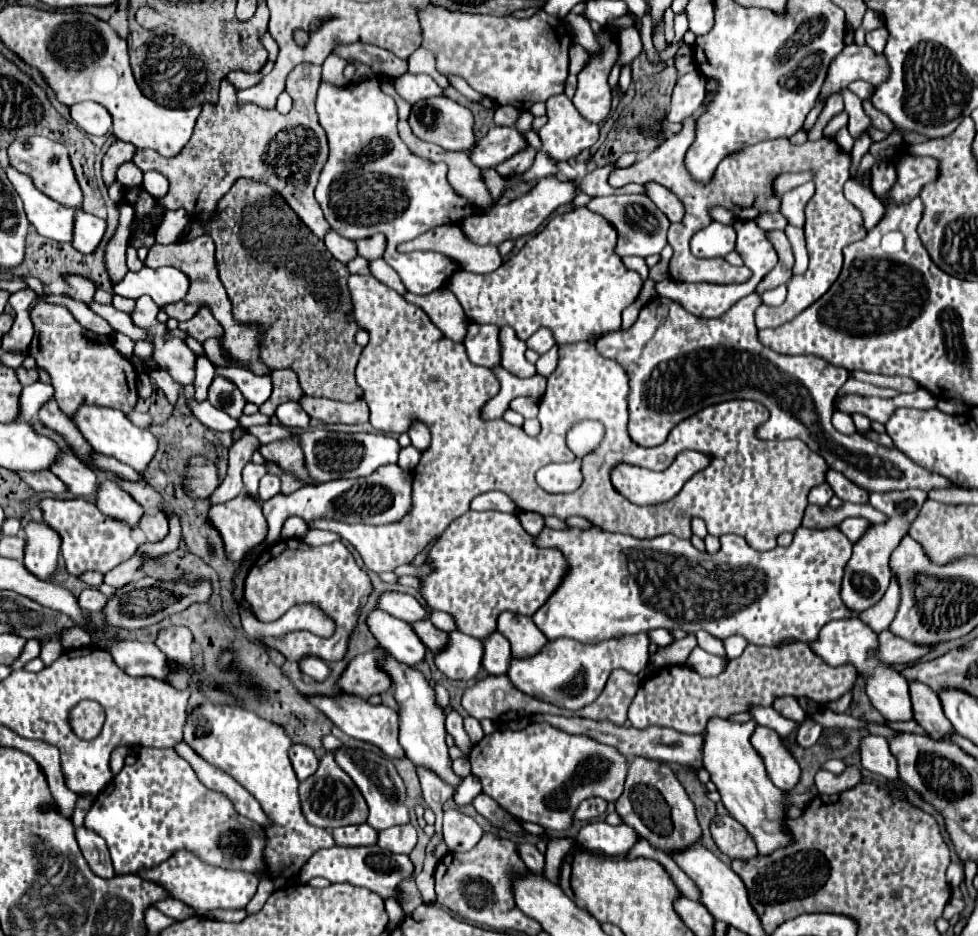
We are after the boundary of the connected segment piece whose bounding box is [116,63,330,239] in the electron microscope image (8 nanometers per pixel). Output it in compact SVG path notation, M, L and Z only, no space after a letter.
M298 65L286 81L286 91L293 100L292 111L280 115L278 111L262 111L254 105L236 105L236 89L222 81L218 103L206 103L196 121L196 129L188 145L182 149L180 157L168 161L158 153L136 151L136 157L130 163L124 163L116 177L124 187L140 185L142 173L152 169L170 181L170 191L160 203L166 209L186 209L188 217L194 217L204 223L210 221L216 213L218 201L230 191L236 179L246 177L258 183L268 183L274 187L282 199L292 207L292 211L302 219L302 223L318 237L324 239L330 231L328 221L322 215L318 201L314 199L314 189L318 175L328 159L328 141L326 133L316 117L315 101L320 85L320 67L318 65Z

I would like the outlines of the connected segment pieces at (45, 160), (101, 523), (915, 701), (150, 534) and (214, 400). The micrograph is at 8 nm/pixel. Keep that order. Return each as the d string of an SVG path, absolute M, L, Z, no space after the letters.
M20 137L20 139L14 139L10 143L8 157L10 157L10 165L16 167L22 173L28 173L32 177L34 185L42 193L46 193L54 201L58 201L62 205L68 205L72 209L82 207L82 191L80 191L80 185L74 177L72 165L66 159L66 149L64 149L62 143L50 141L46 137Z
M42 499L40 509L44 513L44 521L58 532L62 539L60 552L64 557L64 567L70 575L80 577L86 571L98 571L108 573L126 559L130 559L138 545L134 543L130 535L130 527L114 521L110 517L104 517L100 509L94 503L88 503L86 499Z
M910 683L910 697L912 697L912 709L916 723L926 731L926 735L934 741L944 739L946 735L952 735L952 723L946 719L940 697L932 689L920 683Z
M160 511L146 513L140 521L140 529L144 531L144 535L150 543L158 543L168 535L168 519Z
M214 377L210 389L208 389L208 403L214 405L216 409L226 411L230 417L238 419L242 415L242 409L246 405L240 389L222 377Z

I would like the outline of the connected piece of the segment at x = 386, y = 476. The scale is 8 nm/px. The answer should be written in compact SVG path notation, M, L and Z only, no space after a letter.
M382 465L380 469L376 469L376 473L368 477L336 479L316 487L302 487L288 497L276 495L262 503L262 511L268 521L266 541L268 543L278 541L282 523L290 515L298 515L306 523L308 521L314 523L320 519L348 523L348 525L356 525L356 523L384 525L384 523L398 521L410 509L410 483L412 483L412 475L408 471L402 471L398 465Z

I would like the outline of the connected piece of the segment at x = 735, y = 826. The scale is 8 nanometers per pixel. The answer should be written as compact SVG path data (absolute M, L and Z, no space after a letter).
M730 815L716 817L710 825L710 831L718 849L730 859L750 861L752 857L758 855L752 837L748 835L746 829L742 829L742 825L734 817Z

